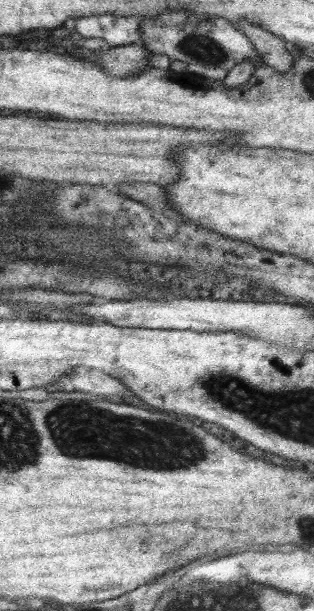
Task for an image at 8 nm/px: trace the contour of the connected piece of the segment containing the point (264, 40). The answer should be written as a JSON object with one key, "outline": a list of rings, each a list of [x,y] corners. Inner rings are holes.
{"outline":[[[245,20],[232,23],[253,44],[267,66],[280,73],[292,70],[294,53],[288,52],[284,48],[285,43],[278,36]]]}

